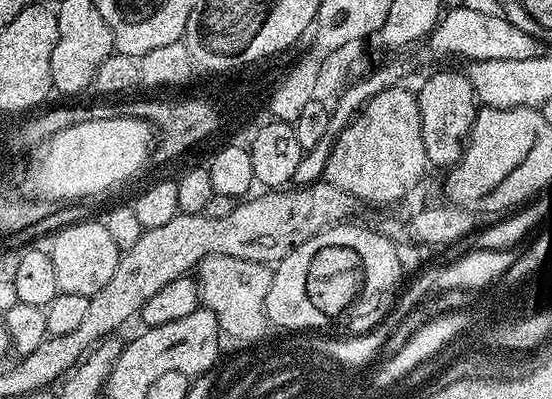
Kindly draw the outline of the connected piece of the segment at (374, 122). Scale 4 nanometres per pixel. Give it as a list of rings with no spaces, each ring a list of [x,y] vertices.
[[[398,84],[370,97],[364,109],[334,138],[327,160],[326,180],[341,187],[341,191],[349,191],[360,202],[376,201],[379,205],[387,205],[390,201],[399,201],[422,179],[423,172],[429,169],[425,143],[421,139],[419,99],[412,90],[410,93],[403,88],[402,84]]]

